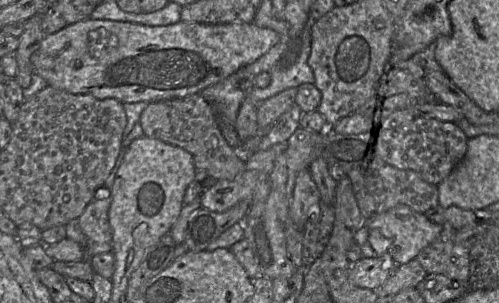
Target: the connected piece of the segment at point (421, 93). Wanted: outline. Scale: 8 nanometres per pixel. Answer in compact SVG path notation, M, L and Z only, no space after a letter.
M388 67L379 80L377 97L382 100L402 93L409 94L413 98L424 98L422 99L424 101L438 101L428 89L424 78L395 67Z

